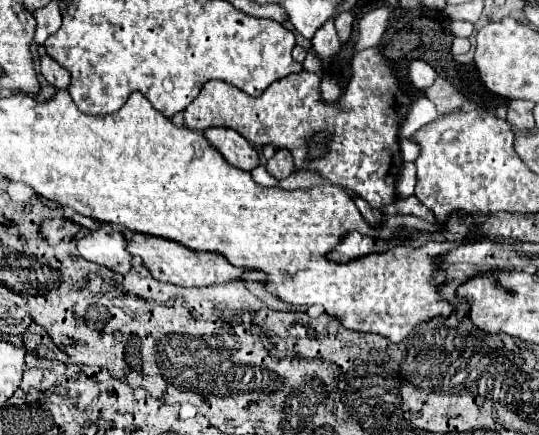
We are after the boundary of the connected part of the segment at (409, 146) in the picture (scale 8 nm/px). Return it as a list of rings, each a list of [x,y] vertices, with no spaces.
[[[411,137],[401,139],[401,155],[405,161],[415,161],[419,157],[419,145]]]

